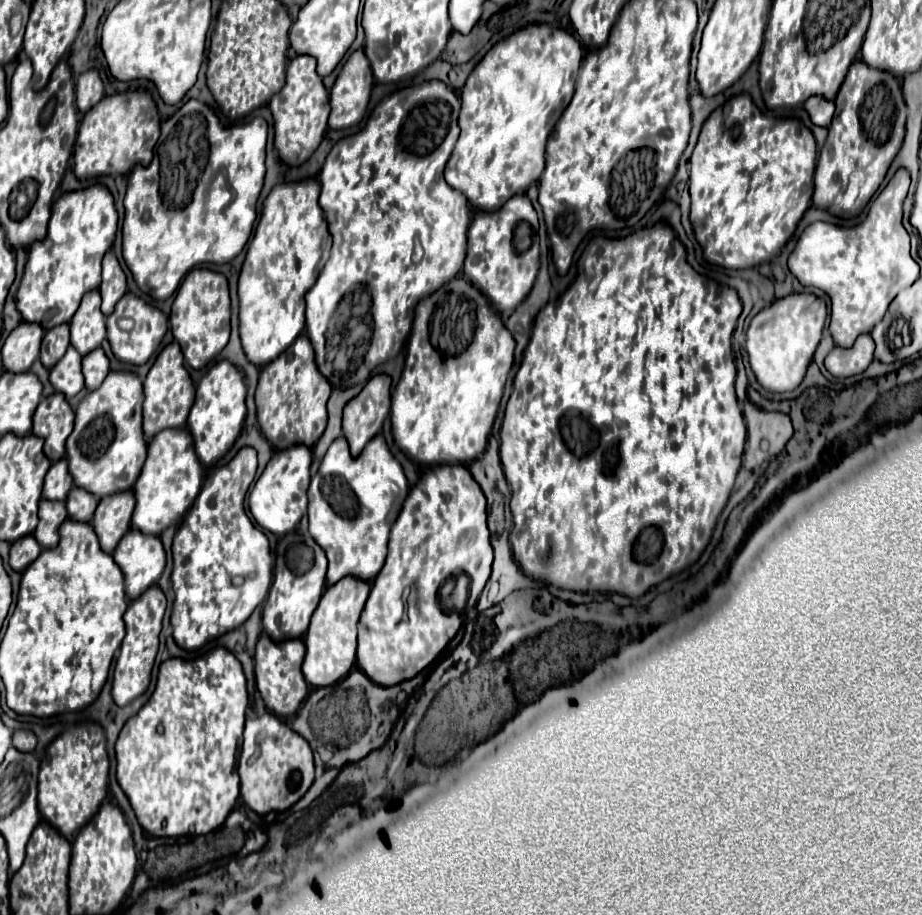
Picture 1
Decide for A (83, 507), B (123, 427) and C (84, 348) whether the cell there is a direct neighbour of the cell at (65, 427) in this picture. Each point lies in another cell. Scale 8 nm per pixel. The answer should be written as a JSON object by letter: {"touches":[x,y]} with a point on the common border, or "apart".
{"A":"apart","B":{"touches":[70,433]},"C":"apart"}

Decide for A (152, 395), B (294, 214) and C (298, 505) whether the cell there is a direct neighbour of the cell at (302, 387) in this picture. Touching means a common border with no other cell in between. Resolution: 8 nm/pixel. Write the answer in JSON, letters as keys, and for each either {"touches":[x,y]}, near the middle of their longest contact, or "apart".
{"A":"apart","B":{"touches":[283,351]},"C":{"touches":[294,445]}}

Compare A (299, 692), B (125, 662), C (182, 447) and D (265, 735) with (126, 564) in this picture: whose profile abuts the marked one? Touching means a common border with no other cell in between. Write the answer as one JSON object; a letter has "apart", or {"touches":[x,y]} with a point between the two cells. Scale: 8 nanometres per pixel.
{"A":"apart","B":{"touches":[142,593]},"C":{"touches":[145,533]},"D":"apart"}

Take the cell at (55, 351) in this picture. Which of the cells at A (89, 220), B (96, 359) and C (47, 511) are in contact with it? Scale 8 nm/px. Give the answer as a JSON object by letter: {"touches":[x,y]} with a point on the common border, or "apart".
{"A":{"touches":[56,325]},"B":"apart","C":"apart"}

